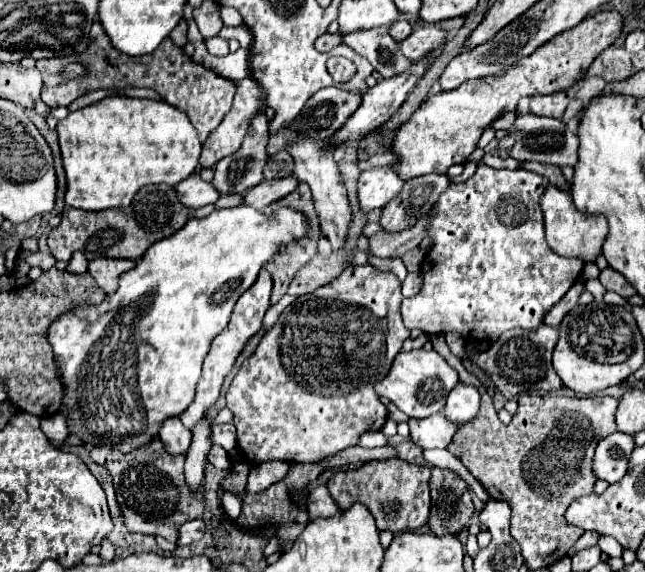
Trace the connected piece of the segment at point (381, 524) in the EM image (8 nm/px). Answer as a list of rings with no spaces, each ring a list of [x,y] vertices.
[[[391,457],[383,461],[369,461],[359,469],[337,471],[329,479],[327,487],[341,509],[349,509],[353,503],[361,501],[375,517],[379,531],[389,529],[393,533],[401,533],[401,531],[419,529],[427,523],[429,503],[431,503],[429,477],[431,469],[427,465],[411,465],[407,461]]]

